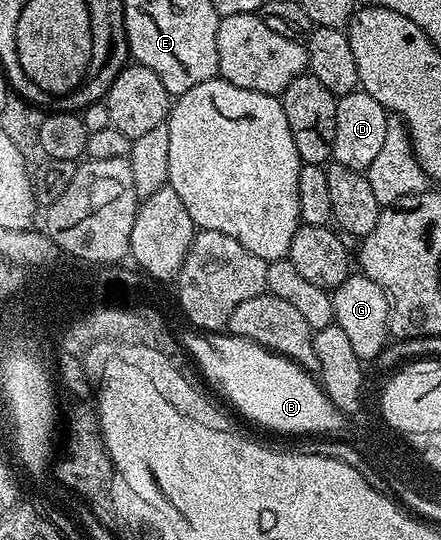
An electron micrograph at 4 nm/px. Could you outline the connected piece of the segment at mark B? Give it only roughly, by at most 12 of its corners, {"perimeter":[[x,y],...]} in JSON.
{"perimeter":[[228,332],[183,349],[246,417],[295,436],[346,419],[295,362]]}

